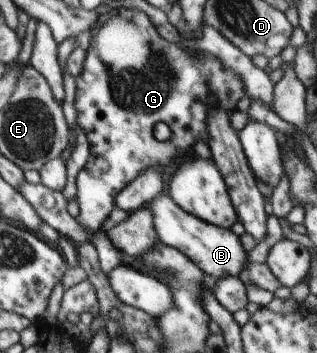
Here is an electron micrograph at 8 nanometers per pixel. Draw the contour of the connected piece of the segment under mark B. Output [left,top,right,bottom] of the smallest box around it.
[148,193,248,289]

